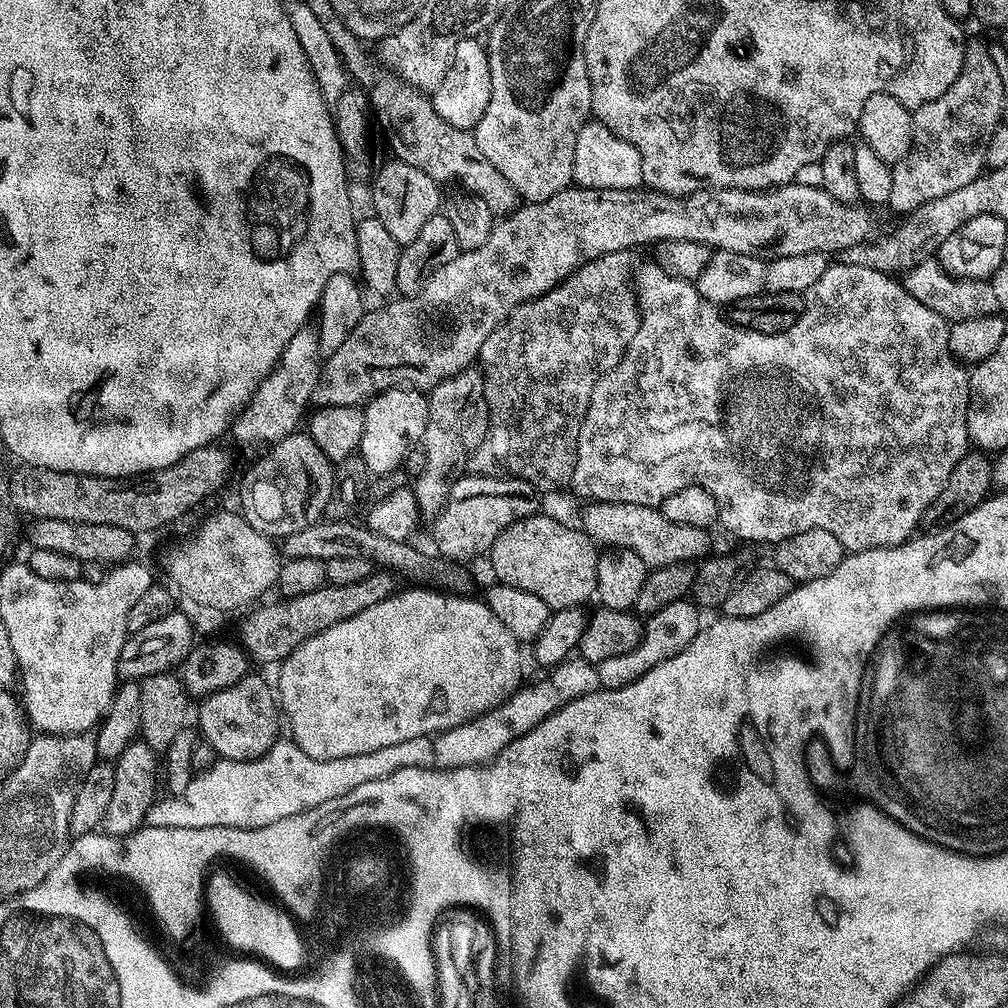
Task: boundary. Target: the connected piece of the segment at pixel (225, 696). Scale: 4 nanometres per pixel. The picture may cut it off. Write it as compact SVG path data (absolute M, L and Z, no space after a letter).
M255 674L242 677L234 682L234 686L226 686L226 690L215 692L201 704L204 705L200 708L198 728L206 743L216 751L217 757L225 760L253 760L265 756L281 735L282 713L278 707L277 693L273 685L271 688L262 677Z

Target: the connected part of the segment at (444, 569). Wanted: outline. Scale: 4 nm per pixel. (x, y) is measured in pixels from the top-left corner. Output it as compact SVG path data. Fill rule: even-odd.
M351 519L329 520L306 526L306 530L298 530L294 534L283 537L282 552L288 558L318 558L327 562L335 556L346 558L366 558L377 569L390 572L401 581L412 586L424 586L447 592L449 596L472 596L475 593L476 580L472 577L471 567L454 560L435 558L428 560L424 552L419 552L412 542L382 538L382 534L374 534L363 523L352 524Z

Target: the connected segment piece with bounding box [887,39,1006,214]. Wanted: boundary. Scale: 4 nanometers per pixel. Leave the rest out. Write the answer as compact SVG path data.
M969 39L964 45L962 70L958 70L958 78L954 78L950 90L946 90L942 98L934 98L934 102L926 102L912 112L912 148L892 165L887 207L899 214L907 214L926 202L934 202L934 198L942 198L942 194L954 194L954 190L978 179L986 168L986 142L990 142L990 134L1001 127L1004 108L1006 102L1002 98L1002 77L994 67L994 58L990 58L989 45Z

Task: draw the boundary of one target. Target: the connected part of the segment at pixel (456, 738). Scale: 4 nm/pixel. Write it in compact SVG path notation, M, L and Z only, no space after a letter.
M583 658L563 660L556 667L547 669L543 675L541 680L536 680L533 684L525 683L517 688L515 694L505 704L500 704L494 710L462 726L437 732L432 737L436 767L447 770L487 766L498 754L502 754L502 750L506 750L506 746L510 746L510 742L522 738L522 734L534 730L534 726L538 726L543 720L549 720L559 708L601 689L596 665Z

